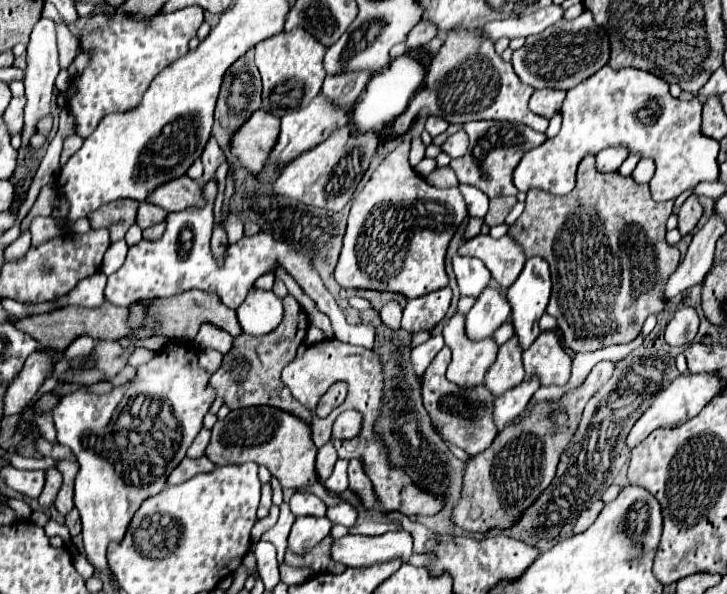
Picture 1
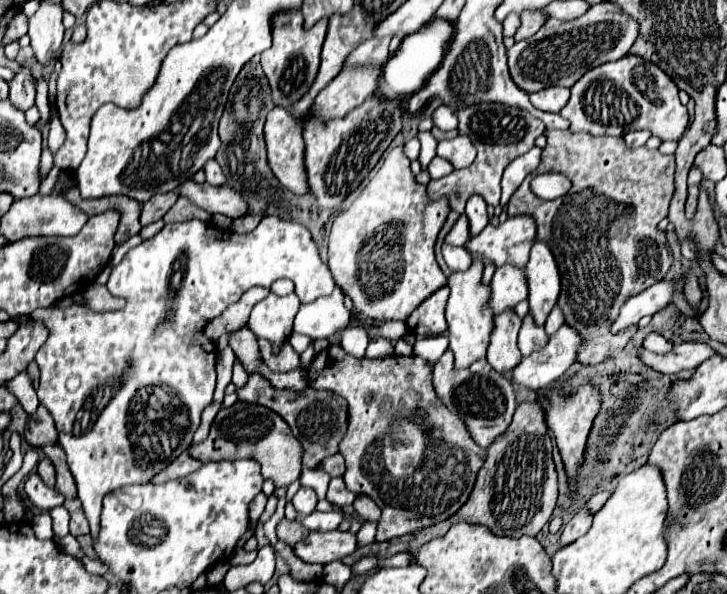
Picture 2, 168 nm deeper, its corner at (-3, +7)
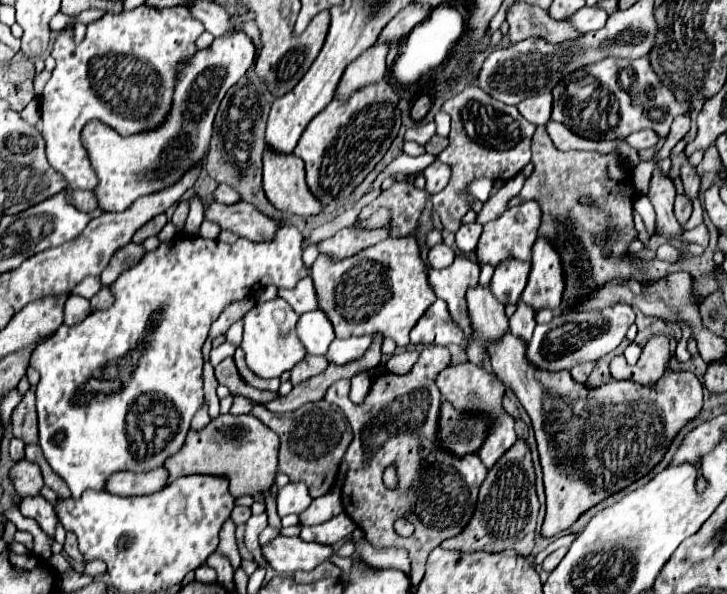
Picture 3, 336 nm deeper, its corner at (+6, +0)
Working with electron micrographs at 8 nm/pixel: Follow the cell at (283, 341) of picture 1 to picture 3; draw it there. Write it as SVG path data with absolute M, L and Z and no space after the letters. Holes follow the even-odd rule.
M316 401L306 403L286 415L278 415L268 411L262 403L252 403L252 415L280 437L280 471L286 473L292 483L306 483L310 497L320 497L328 493L340 467L342 455L352 441L352 433L342 415L342 409L326 401Z

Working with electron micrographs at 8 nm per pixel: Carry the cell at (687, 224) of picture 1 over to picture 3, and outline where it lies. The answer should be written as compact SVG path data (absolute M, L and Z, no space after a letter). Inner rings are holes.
M676 195L676 203L674 203L674 215L678 219L680 225L684 225L690 219L692 213L692 203L686 199L686 195Z

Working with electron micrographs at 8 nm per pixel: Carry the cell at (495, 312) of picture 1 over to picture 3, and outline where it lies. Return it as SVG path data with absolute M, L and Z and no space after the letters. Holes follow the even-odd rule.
M514 259L502 261L502 265L496 267L488 289L504 305L518 303L522 289L526 287L528 273L530 273L530 263L522 263L522 261L514 261Z

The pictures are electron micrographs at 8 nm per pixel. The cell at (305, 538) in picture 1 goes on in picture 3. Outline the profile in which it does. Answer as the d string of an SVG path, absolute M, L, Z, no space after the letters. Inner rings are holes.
M340 513L326 523L304 525L302 531L300 531L300 537L304 541L318 541L318 543L324 543L324 545L334 545L340 539L352 535L354 529L356 529L354 521L350 521L350 517L346 513Z

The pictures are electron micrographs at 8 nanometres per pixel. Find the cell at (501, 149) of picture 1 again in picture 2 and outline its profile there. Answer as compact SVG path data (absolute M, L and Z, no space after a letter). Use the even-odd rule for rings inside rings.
M475 104L463 110L457 110L459 118L459 134L471 138L473 146L477 148L477 158L471 166L463 170L453 170L451 174L431 180L427 184L427 194L433 200L439 200L443 196L449 198L449 206L453 212L463 214L467 198L477 194L481 196L489 206L497 206L501 198L501 178L503 170L519 156L523 156L527 150L535 146L535 138L545 132L543 122L535 118L529 110L515 108L515 106L503 106L503 104Z

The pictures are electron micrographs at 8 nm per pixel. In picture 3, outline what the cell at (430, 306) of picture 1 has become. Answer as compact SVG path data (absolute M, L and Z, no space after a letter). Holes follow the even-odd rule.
M436 299L426 313L418 319L418 323L410 331L410 343L426 343L426 345L466 345L462 341L462 331L450 321L446 303L442 299Z

